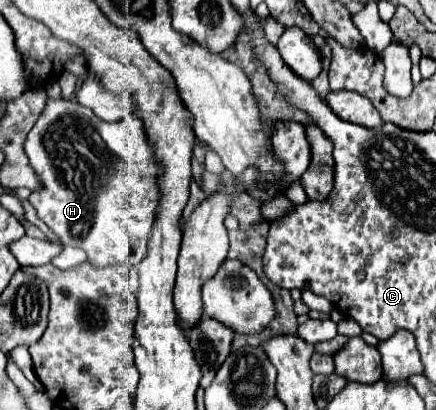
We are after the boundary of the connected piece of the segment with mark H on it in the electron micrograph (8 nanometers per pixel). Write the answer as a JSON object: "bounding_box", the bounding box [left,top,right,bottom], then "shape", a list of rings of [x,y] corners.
{"bounding_box":[24,98,160,268],"shape":[[[48,98],[40,118],[28,132],[24,152],[36,172],[38,182],[42,184],[42,188],[34,190],[28,200],[36,208],[38,218],[60,238],[64,246],[84,250],[88,254],[88,264],[98,268],[112,264],[136,266],[144,258],[160,192],[156,186],[158,164],[152,158],[140,120],[134,118],[130,122],[106,122],[90,108],[80,106],[74,100]]]}

